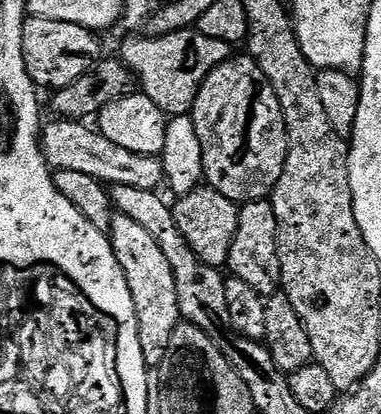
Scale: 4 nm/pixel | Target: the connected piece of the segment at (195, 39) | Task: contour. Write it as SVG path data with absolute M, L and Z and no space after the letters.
M187 28L165 36L136 36L121 46L118 56L132 71L139 91L171 118L191 113L202 82L233 52L233 45L218 42L218 38L206 38L196 28Z

